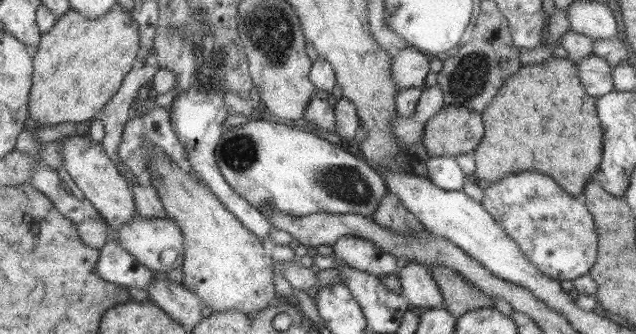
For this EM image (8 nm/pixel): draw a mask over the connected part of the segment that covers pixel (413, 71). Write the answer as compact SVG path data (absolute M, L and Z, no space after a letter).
M412 46L400 50L392 57L390 63L390 78L398 86L404 88L424 88L424 78L428 74L430 57L422 54Z

